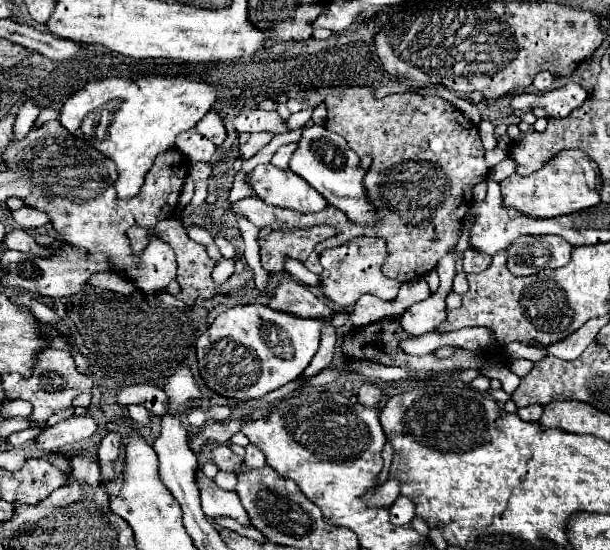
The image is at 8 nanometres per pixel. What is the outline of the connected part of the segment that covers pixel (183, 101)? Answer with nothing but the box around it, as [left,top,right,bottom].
[59,77,215,197]

